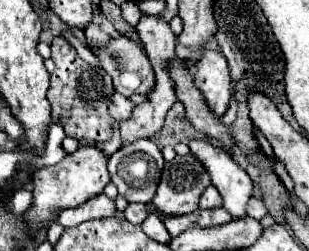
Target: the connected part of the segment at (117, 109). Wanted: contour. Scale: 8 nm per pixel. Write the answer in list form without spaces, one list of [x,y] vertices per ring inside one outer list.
[[[118,92],[112,96],[112,102],[110,102],[110,114],[112,114],[118,122],[130,120],[132,110],[134,110],[134,102],[132,102],[130,98],[124,98],[124,96],[118,94]]]

